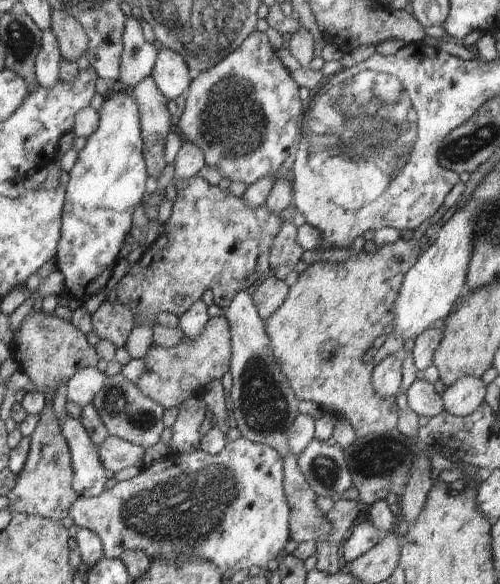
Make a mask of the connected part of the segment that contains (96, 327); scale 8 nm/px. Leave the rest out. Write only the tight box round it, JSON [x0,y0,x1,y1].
[92,299,134,348]

